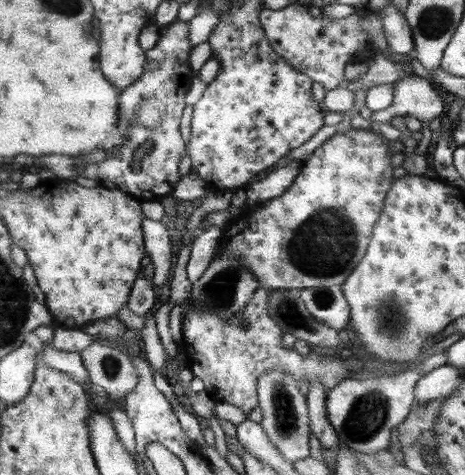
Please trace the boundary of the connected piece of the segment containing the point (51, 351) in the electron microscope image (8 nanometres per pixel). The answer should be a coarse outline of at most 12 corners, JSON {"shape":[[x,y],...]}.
{"shape":[[47,342],[45,366],[91,384],[79,353],[55,349]]}

